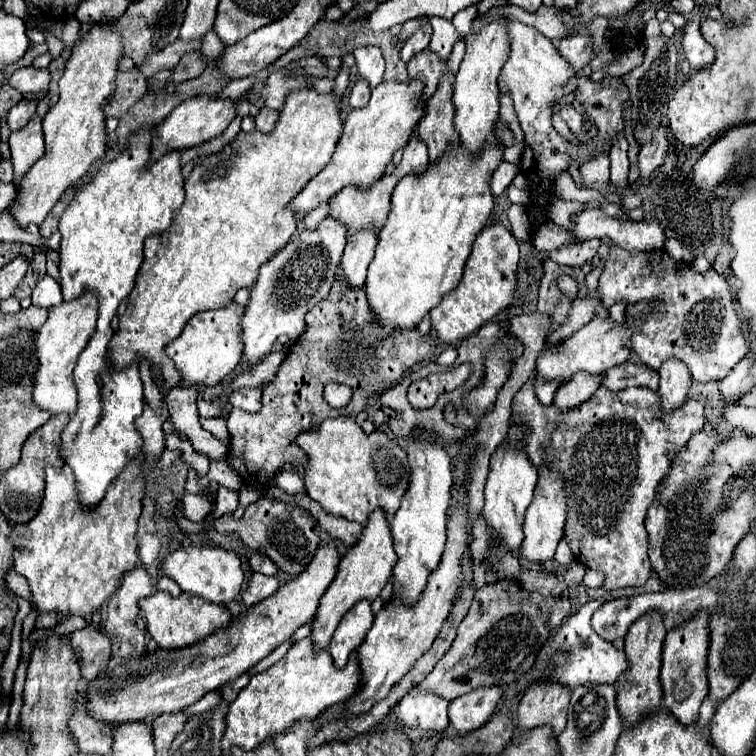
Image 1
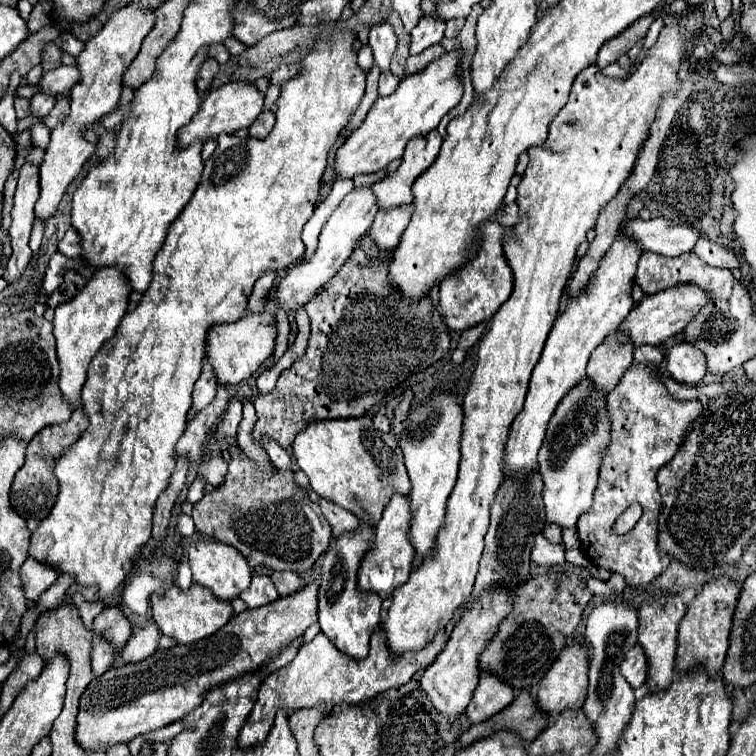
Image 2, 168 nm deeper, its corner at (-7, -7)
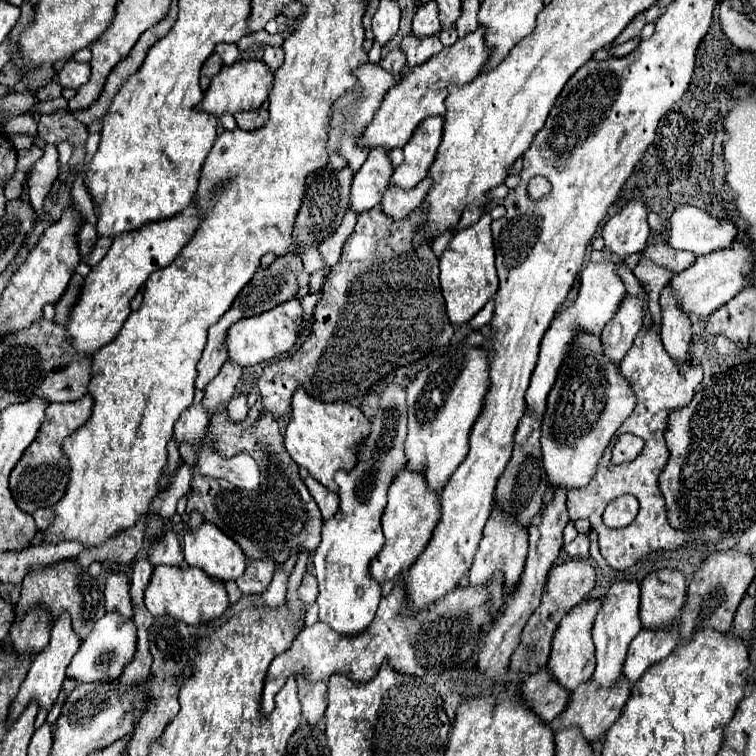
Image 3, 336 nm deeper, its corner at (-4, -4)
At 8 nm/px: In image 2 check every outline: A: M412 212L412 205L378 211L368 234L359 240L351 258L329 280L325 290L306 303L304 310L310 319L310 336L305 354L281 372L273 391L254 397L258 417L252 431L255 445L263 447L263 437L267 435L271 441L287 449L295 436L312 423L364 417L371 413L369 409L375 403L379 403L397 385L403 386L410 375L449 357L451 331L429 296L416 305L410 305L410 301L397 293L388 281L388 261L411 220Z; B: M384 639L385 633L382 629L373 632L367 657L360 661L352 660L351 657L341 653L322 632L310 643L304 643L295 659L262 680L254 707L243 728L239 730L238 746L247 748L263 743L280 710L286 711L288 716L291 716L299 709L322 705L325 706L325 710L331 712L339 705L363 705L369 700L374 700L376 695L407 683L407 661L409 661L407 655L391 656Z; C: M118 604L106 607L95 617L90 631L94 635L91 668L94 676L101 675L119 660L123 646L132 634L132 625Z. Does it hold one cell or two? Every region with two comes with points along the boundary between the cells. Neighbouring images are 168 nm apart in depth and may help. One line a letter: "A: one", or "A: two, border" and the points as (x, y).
A: two, border (368, 233), (368, 237), (377, 248), (381, 251), (391, 252)
B: one
C: two, border (94, 636), (98, 634), (104, 638), (113, 648), (113, 655), (117, 659)

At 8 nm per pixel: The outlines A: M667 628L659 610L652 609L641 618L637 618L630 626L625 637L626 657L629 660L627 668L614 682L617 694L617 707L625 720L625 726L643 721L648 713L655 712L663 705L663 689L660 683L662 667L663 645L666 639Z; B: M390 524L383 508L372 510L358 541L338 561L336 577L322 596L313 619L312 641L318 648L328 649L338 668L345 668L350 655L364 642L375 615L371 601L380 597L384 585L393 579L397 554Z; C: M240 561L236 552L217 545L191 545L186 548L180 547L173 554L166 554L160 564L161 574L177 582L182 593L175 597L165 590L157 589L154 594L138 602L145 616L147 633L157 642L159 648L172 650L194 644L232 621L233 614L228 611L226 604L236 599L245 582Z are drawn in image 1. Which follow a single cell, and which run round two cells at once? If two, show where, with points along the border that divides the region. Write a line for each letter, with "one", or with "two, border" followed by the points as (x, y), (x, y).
A: one
B: two, border (370, 601), (360, 599), (341, 616), (327, 648)
C: two, border (182, 592), (200, 595), (210, 601), (225, 605)

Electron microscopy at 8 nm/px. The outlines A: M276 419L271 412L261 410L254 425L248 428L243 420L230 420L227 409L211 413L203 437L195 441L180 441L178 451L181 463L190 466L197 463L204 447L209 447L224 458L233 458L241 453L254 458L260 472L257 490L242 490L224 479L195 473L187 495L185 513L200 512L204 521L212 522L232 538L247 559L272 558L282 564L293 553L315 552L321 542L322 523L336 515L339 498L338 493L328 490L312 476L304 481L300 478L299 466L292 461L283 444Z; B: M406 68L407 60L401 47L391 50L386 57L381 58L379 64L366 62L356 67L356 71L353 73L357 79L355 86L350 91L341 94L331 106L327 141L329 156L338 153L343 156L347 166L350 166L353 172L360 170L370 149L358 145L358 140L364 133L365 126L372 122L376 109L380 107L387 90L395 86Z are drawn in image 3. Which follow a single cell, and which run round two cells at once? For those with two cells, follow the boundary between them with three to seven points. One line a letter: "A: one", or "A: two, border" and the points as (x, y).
A: two, border (303, 481), (314, 501), (323, 520)
B: two, border (379, 65), (393, 72), (402, 72)

